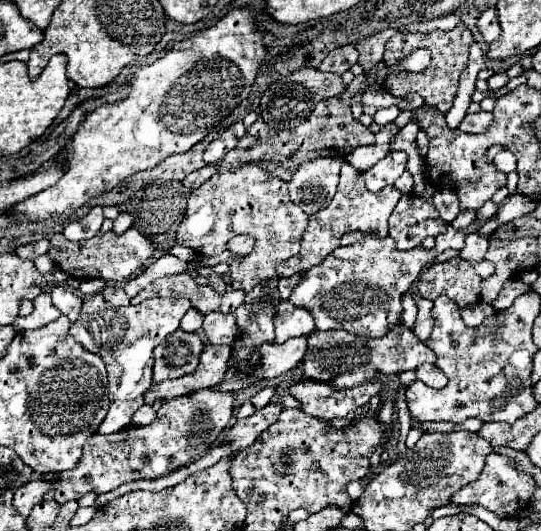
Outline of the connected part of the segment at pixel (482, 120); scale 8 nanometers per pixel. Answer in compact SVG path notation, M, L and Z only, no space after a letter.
M476 112L476 114L466 114L464 120L460 122L460 130L462 132L470 132L470 134L482 134L492 122L492 114L490 112Z

